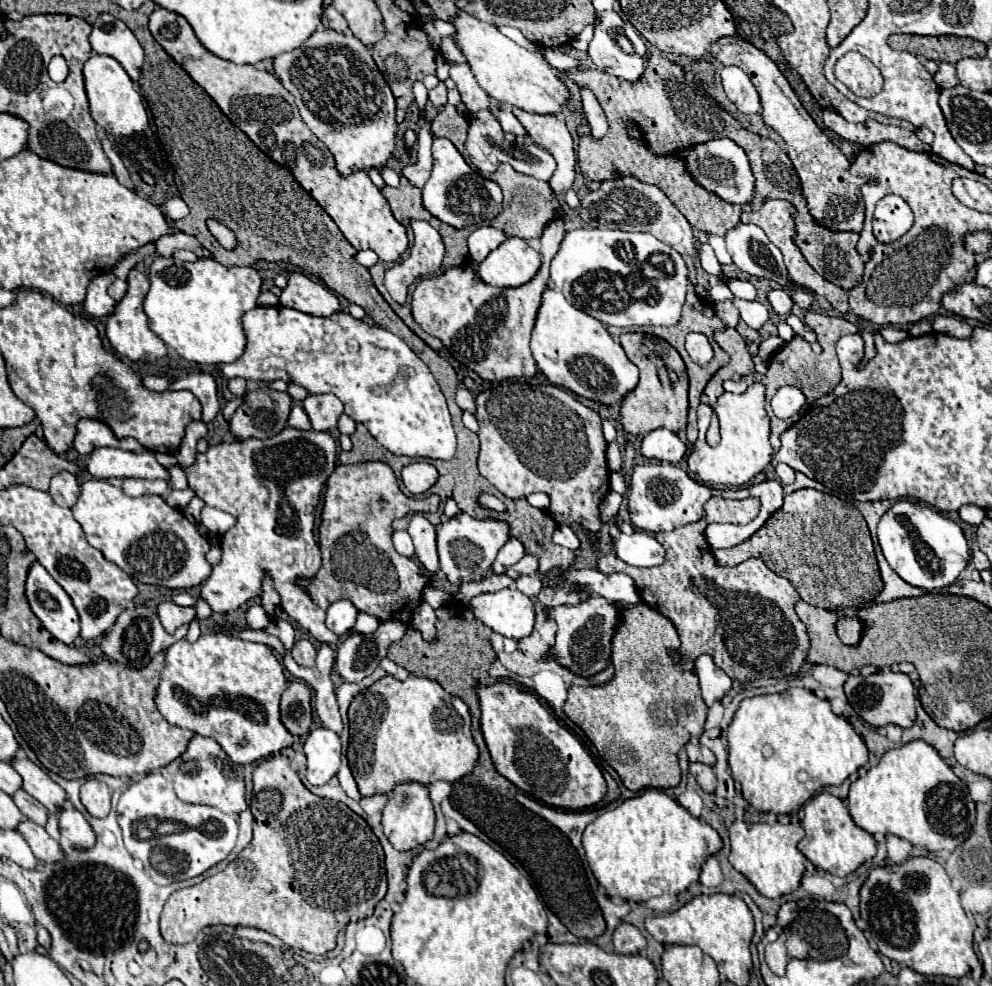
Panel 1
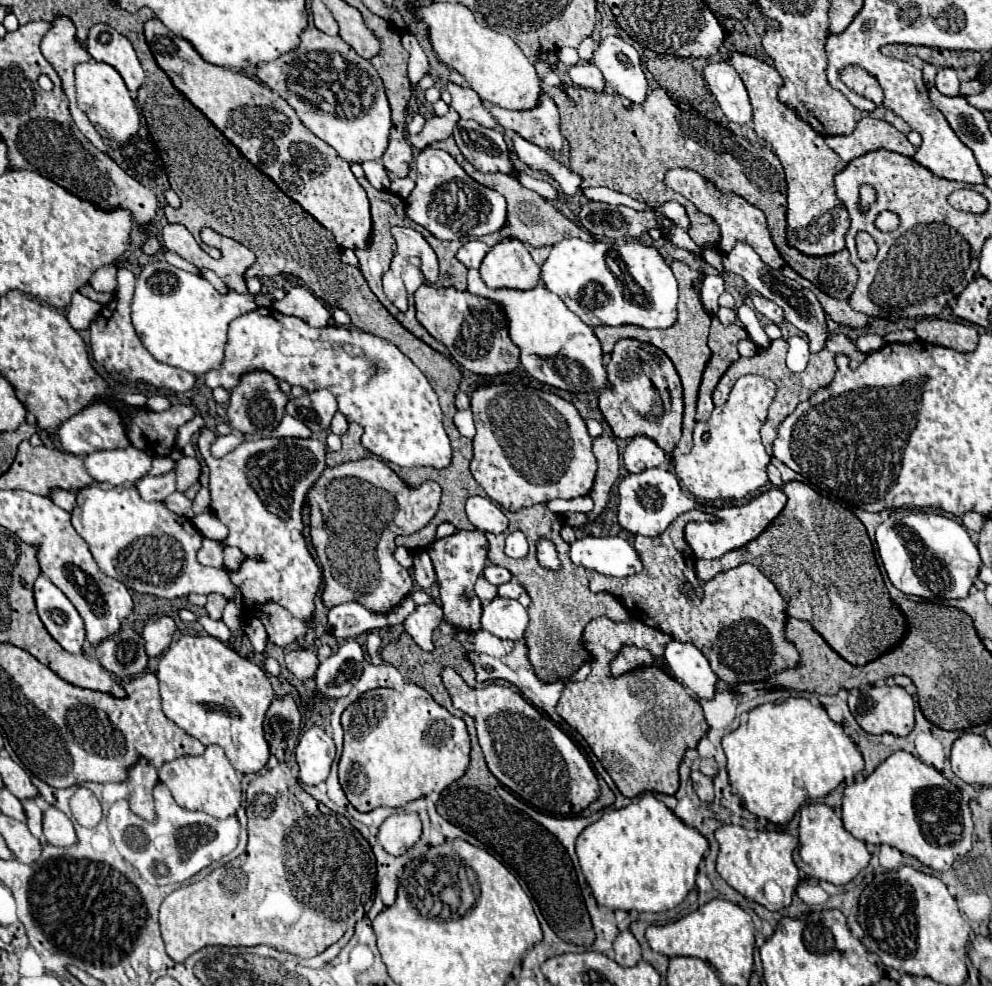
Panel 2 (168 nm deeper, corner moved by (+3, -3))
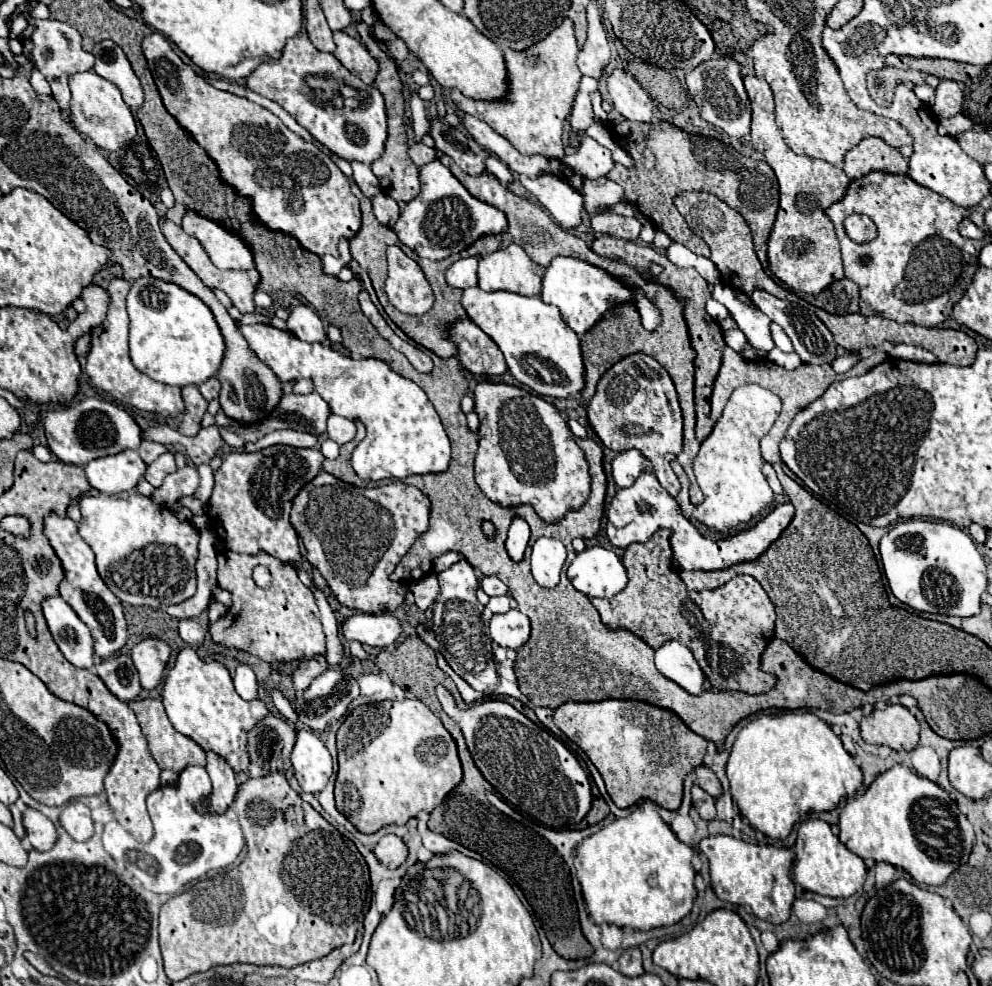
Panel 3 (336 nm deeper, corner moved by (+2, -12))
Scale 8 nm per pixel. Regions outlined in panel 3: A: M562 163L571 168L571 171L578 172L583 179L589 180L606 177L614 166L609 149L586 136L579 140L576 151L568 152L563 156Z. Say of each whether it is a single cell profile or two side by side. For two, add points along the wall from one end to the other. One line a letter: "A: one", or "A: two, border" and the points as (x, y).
A: one

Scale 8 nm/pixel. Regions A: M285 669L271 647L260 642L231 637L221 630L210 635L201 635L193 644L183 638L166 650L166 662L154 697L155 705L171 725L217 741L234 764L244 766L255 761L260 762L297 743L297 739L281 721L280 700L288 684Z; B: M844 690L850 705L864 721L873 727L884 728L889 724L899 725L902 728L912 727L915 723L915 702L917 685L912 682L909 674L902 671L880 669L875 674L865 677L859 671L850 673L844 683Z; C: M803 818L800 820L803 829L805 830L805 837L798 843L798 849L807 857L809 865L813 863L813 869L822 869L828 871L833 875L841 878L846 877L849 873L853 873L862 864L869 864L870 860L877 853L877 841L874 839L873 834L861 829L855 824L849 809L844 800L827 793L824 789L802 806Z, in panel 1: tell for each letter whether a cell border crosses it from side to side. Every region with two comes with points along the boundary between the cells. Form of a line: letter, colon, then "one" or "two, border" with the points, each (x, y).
A: one
B: one
C: one

